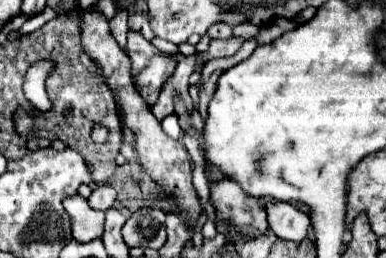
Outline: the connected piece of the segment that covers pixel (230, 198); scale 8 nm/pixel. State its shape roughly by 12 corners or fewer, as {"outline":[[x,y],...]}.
{"outline":[[212,180],[218,218],[240,238],[268,232],[266,210],[234,180]]}

